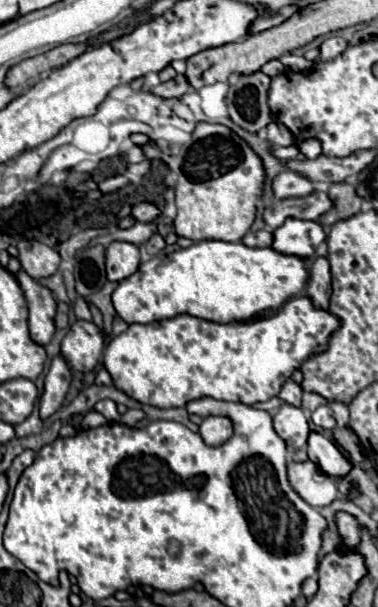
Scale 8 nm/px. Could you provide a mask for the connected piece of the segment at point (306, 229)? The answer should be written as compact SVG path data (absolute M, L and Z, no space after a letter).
M295 218L285 220L285 224L275 228L271 234L273 234L273 244L271 244L273 250L287 256L299 256L305 260L311 260L319 244L325 240L321 224Z

